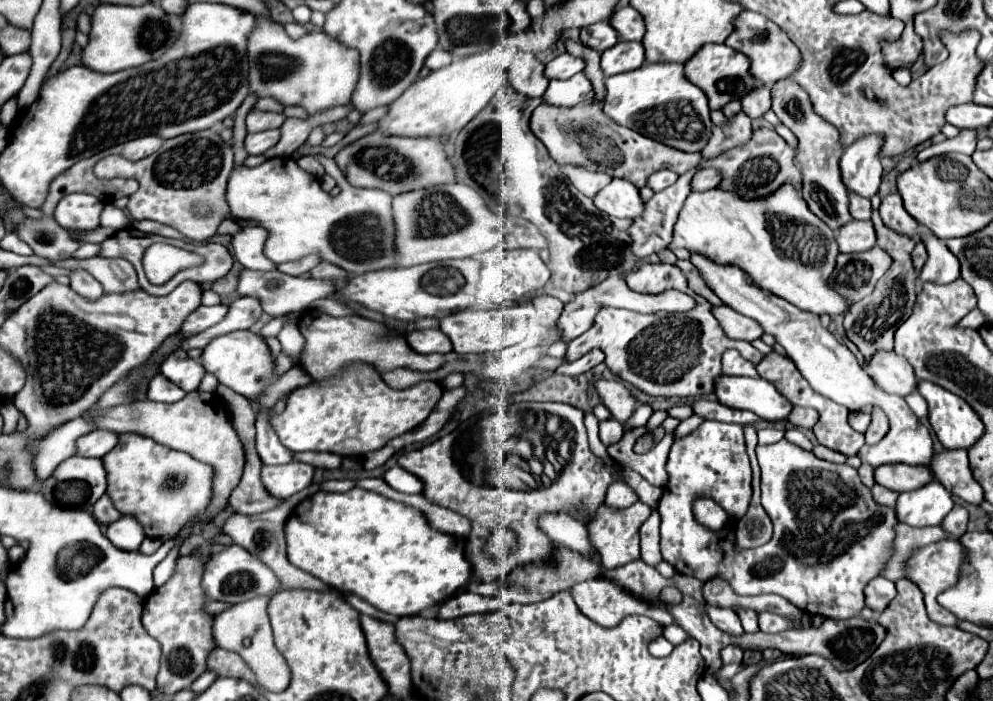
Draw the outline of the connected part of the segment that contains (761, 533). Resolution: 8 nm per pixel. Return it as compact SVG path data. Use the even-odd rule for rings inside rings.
M744 425L746 433L746 447L750 455L750 465L752 465L752 499L746 515L736 521L736 547L738 549L748 549L748 547L758 547L770 541L772 537L772 521L768 513L760 505L760 467L756 461L756 429L752 425Z

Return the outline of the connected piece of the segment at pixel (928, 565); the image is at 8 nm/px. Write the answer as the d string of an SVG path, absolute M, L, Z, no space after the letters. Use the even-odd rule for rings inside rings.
M938 541L936 545L928 545L924 549L920 549L920 553L916 553L916 557L910 559L908 563L908 573L906 577L916 581L916 585L920 585L922 593L924 593L924 601L926 601L926 609L928 609L928 617L940 625L946 625L946 627L956 627L958 625L958 617L954 617L948 609L944 609L936 597L954 587L960 579L960 567L964 565L966 561L966 549L962 547L960 541Z

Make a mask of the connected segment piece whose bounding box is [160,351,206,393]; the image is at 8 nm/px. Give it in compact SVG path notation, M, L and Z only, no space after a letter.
M184 351L174 353L168 361L164 361L164 367L160 367L160 371L166 379L170 379L178 387L182 387L186 393L190 393L192 389L198 389L202 377L206 373L204 367L200 365L200 361L190 359Z

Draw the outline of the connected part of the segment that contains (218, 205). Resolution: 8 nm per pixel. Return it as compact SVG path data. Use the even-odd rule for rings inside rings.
M202 129L166 139L156 153L140 161L128 161L120 155L108 155L94 165L94 173L98 175L98 169L118 169L118 173L138 179L140 189L128 197L126 205L126 211L134 221L152 219L178 229L194 241L206 241L216 233L220 221L224 217L230 217L226 203L226 181L232 173L232 167L232 147L222 141L216 129ZM200 201L206 201L208 205L208 215L204 217L198 217L192 211Z

